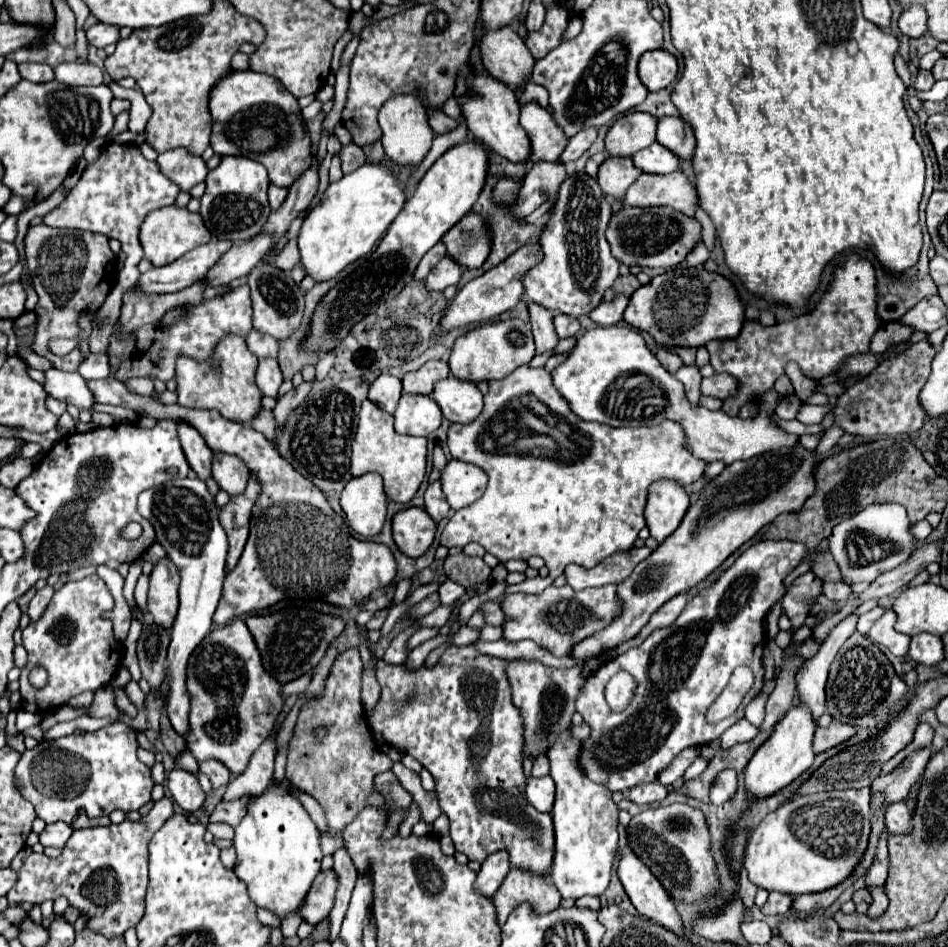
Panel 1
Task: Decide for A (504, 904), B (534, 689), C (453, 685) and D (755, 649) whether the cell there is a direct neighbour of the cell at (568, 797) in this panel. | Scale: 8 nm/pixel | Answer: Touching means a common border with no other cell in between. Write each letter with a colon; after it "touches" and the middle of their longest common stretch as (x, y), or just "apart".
A: touches (554, 886)
B: touches (555, 740)
C: touches (554, 842)
D: touches (585, 772)

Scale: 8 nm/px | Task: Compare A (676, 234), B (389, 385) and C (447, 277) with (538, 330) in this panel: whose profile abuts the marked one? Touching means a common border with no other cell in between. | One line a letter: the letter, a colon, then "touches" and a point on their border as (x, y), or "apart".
A: apart
B: apart
C: apart

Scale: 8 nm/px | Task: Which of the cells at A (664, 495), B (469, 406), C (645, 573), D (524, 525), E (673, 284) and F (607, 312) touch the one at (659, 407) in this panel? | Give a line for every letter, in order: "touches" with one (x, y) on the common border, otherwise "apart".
A: apart
B: apart
C: touches (762, 453)
D: touches (625, 426)
E: touches (633, 327)
F: touches (609, 325)

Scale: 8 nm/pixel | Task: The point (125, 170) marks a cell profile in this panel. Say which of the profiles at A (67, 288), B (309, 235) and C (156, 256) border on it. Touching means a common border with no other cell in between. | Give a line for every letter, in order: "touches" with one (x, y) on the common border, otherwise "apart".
A: touches (76, 230)
B: apart
C: touches (142, 223)

